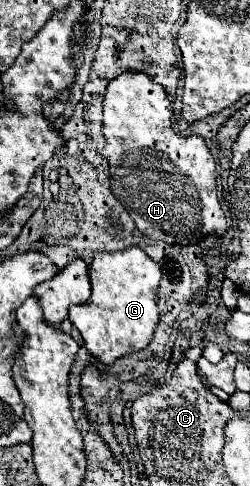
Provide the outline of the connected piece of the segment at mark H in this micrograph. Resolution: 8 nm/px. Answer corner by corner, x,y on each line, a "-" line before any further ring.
126,70
108,82
102,132
108,140
102,156
108,158
110,164
110,188
144,236
152,240
164,240
168,244
192,244
206,234
226,232
226,220
216,190
214,158
200,136
180,138
172,130
170,96
160,84
152,82
146,72

